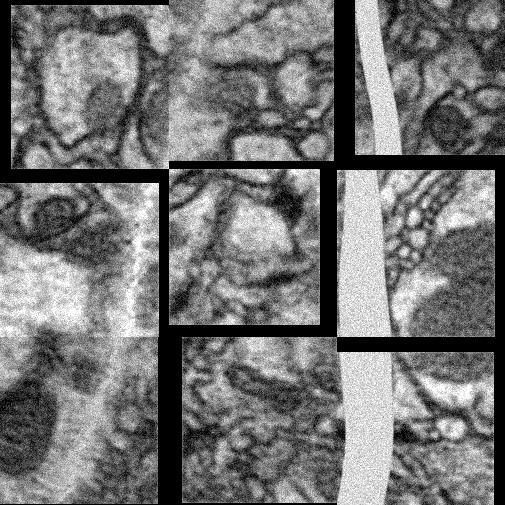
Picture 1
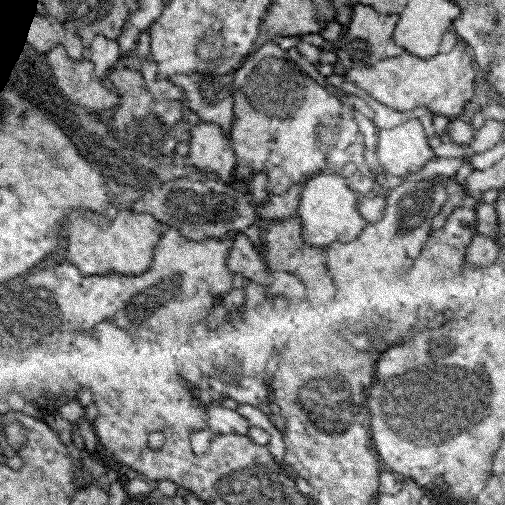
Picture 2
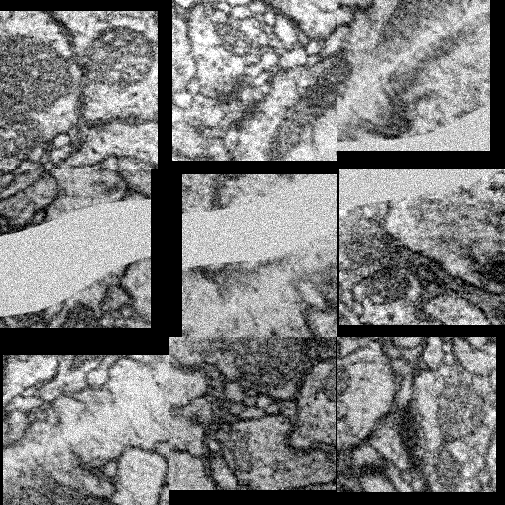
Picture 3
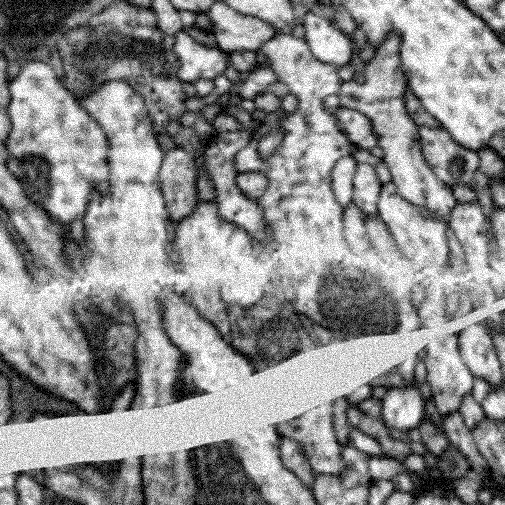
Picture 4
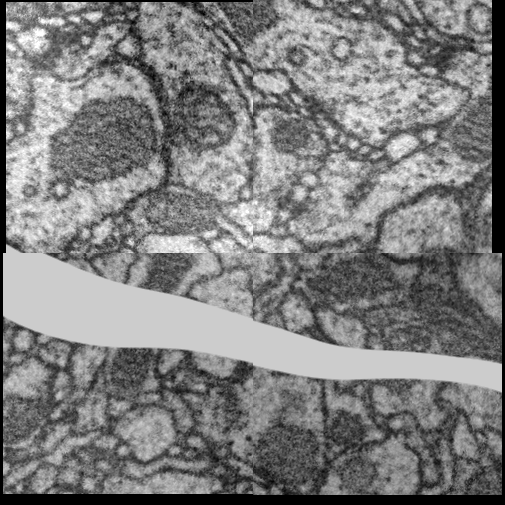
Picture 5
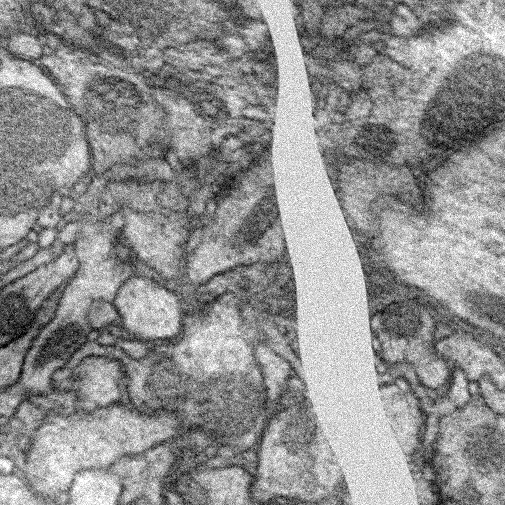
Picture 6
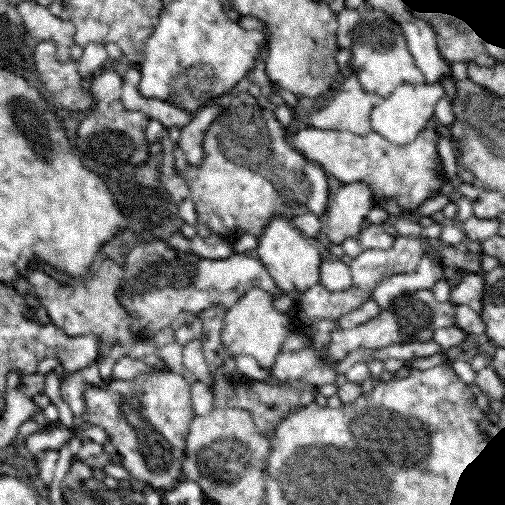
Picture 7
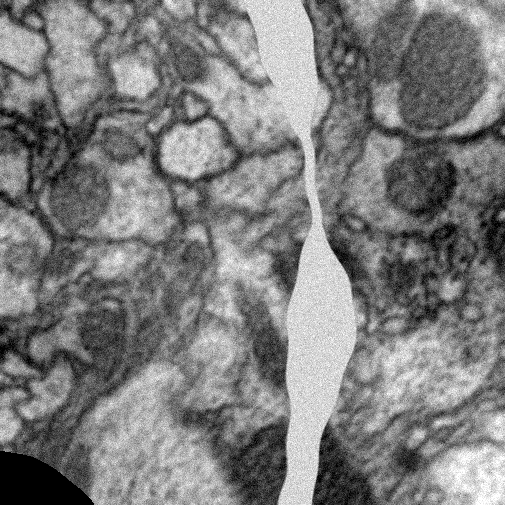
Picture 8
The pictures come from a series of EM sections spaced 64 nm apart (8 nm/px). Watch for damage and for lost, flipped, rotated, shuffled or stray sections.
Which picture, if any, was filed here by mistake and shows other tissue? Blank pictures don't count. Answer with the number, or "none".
4

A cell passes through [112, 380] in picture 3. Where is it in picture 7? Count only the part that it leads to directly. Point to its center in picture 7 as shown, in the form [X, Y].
[347, 213]

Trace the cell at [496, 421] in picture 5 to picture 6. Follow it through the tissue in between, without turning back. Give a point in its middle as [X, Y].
[475, 359]

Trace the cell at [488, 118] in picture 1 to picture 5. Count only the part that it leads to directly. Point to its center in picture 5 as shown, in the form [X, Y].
[56, 353]

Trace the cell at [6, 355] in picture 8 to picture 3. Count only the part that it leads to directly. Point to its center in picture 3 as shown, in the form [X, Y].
[432, 355]

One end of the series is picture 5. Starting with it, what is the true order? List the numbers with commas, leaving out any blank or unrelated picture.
5, 2, 8, 3, 6, 1, 7

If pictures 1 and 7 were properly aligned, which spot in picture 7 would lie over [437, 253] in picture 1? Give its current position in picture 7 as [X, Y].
[356, 412]

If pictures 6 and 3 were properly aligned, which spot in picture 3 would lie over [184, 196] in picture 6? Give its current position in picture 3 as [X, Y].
[204, 123]

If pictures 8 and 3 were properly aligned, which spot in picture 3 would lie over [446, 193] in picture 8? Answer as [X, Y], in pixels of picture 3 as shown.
[126, 34]

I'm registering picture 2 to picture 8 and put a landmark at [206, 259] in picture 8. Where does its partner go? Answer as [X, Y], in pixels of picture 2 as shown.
[220, 226]

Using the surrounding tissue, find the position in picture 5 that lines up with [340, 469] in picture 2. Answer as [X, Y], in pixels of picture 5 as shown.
[178, 46]

